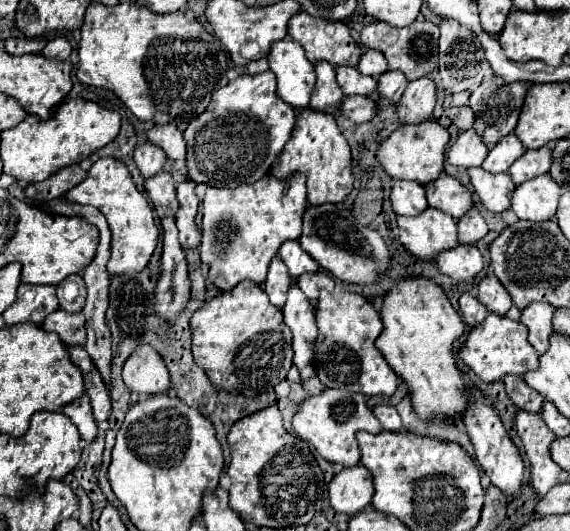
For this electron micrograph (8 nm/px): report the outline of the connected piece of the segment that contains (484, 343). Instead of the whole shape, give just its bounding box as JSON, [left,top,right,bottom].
[460,313,538,383]

